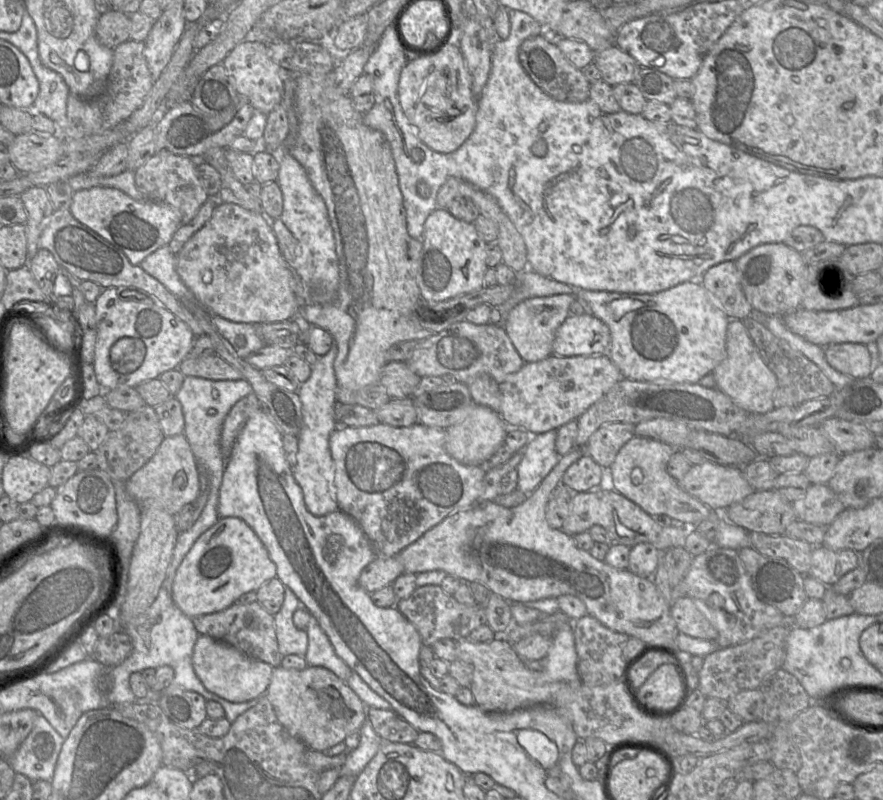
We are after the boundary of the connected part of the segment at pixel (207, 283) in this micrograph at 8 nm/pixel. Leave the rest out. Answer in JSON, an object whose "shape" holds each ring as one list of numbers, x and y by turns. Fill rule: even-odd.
{"shape":[[217,202,211,218,176,255,176,270,198,303,233,322,287,321,303,306,294,291,293,270,281,254,271,221,261,211,250,211,237,204]]}

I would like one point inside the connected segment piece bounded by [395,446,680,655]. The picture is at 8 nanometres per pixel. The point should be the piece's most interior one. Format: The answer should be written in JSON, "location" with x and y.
{"location":[514,552]}

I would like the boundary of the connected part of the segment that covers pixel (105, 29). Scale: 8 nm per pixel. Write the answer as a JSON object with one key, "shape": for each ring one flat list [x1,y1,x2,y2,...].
{"shape":[[116,9,101,14,95,29,98,41,111,49,129,40,129,32,129,16]]}

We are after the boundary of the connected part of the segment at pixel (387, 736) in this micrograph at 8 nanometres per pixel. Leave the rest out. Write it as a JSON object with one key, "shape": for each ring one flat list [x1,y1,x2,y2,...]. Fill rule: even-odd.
{"shape":[[366,707,366,717,382,741,413,744,419,732,392,709]]}

